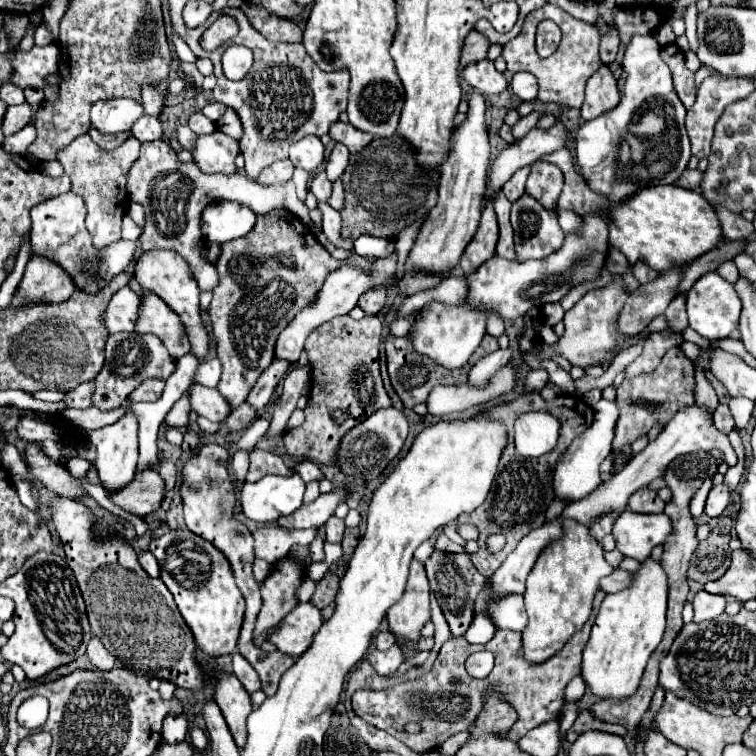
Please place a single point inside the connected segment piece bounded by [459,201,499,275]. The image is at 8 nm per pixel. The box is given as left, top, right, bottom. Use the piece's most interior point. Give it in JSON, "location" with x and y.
{"location":[482,246]}

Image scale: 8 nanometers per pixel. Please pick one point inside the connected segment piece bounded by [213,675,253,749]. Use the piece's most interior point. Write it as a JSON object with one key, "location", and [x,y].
{"location":[235,703]}

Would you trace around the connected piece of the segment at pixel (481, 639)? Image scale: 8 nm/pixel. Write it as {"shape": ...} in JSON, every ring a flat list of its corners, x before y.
{"shape":[[477,613,473,617,473,623,471,627,467,629,467,633,463,635,471,645,485,645,493,639,497,627,493,623,493,619,487,615,487,613]]}

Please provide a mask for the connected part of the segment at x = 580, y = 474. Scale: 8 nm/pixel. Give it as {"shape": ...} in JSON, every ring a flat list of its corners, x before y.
{"shape":[[601,399,595,405,595,419,593,419,591,427,587,431,583,431,571,443,567,453,563,453,561,461,557,463,557,469,555,469,555,475,553,475,553,489,555,489,557,499,579,501,579,499,587,497,589,493,593,493,599,487,599,483,601,483,599,465,611,453,611,443,613,443,613,433,615,433,617,419,619,419,619,409,617,409,617,405,613,401]]}

